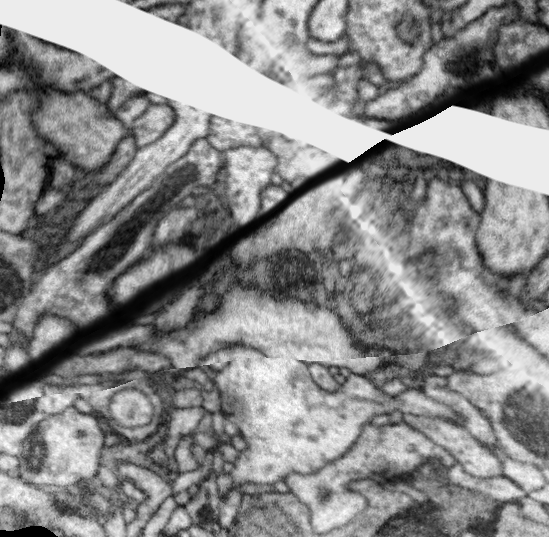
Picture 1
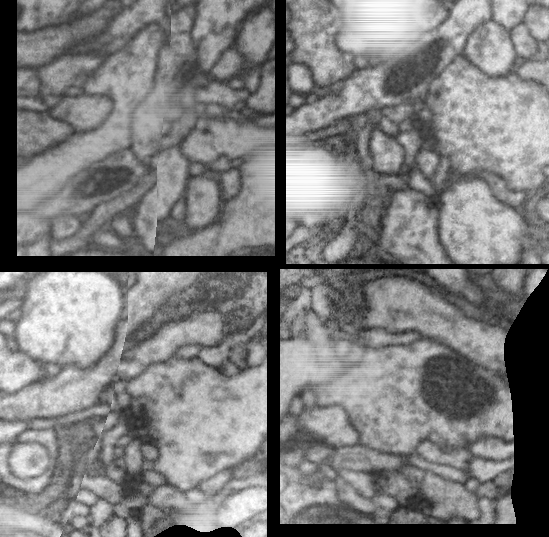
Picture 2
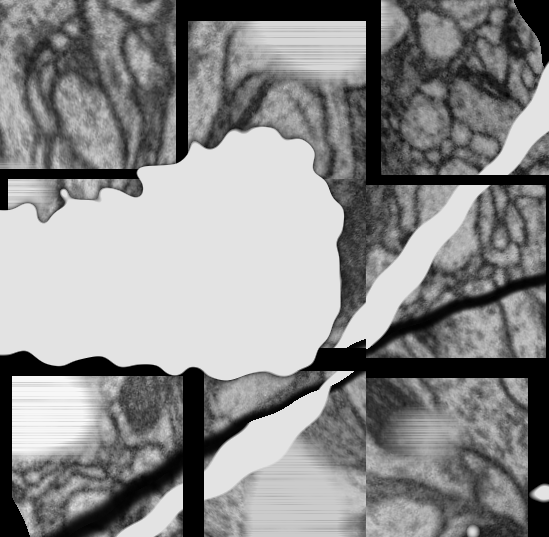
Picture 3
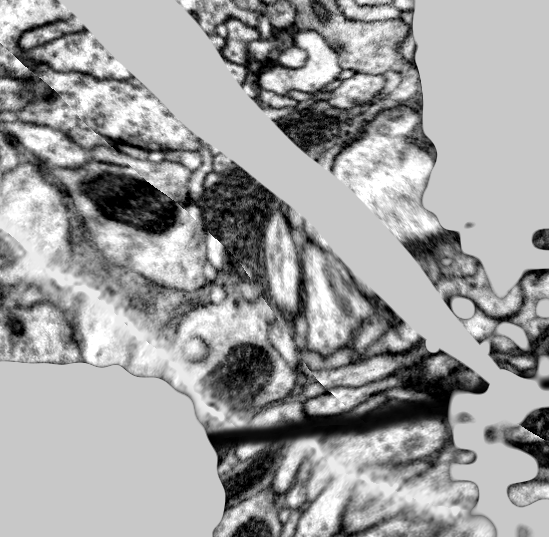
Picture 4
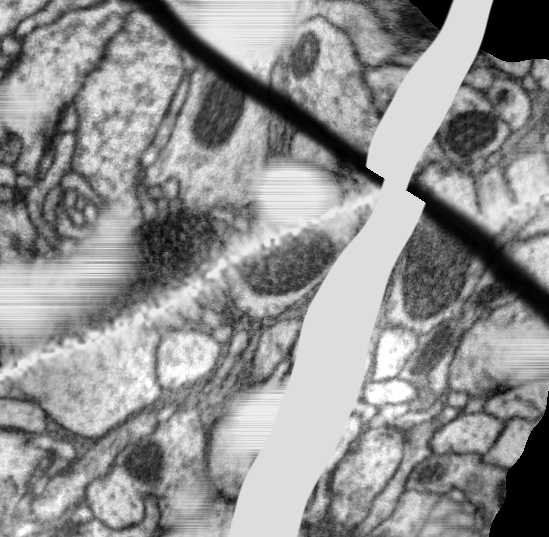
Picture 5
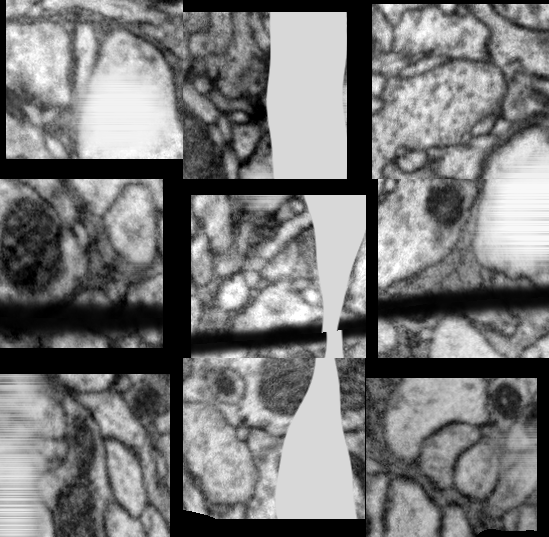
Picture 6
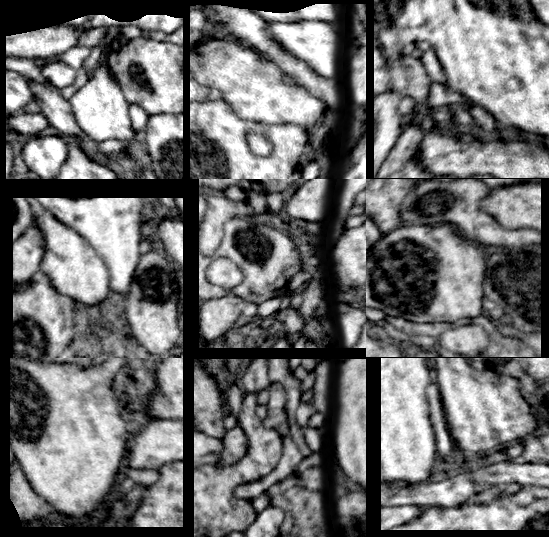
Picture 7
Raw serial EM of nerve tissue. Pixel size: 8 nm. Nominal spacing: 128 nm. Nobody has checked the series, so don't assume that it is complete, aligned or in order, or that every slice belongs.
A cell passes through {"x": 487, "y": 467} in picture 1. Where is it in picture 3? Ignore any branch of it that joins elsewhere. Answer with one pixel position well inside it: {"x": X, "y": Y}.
{"x": 469, "y": 334}

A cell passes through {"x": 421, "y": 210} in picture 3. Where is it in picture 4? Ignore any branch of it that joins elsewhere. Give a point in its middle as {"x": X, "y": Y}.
{"x": 320, "y": 68}

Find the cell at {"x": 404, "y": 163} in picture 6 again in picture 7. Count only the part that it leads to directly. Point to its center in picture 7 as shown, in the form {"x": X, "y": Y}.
{"x": 235, "y": 443}

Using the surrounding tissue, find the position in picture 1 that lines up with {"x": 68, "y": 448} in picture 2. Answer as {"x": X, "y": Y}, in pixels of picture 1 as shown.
{"x": 172, "y": 397}

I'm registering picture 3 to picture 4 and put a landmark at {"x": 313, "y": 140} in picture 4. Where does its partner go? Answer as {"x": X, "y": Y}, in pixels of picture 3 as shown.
{"x": 365, "y": 190}

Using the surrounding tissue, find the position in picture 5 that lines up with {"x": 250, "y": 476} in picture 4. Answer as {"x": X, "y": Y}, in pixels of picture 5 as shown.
{"x": 433, "y": 354}

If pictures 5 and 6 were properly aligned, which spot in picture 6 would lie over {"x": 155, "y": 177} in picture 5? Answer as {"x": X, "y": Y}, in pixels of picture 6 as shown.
{"x": 386, "y": 168}

